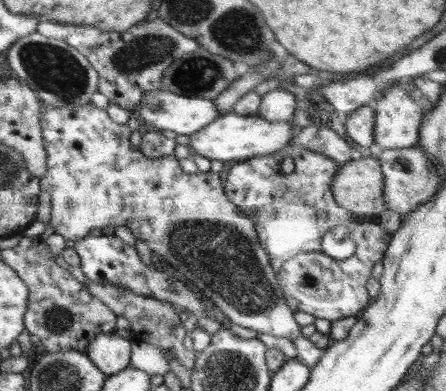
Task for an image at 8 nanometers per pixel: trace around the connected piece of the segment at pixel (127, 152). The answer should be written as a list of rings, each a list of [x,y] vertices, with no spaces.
[[[93,103],[81,107],[55,107],[47,106],[45,111],[45,142],[49,142],[49,174],[45,174],[45,178],[40,180],[43,183],[42,188],[51,197],[51,219],[48,224],[53,227],[55,234],[61,234],[65,239],[76,241],[87,237],[92,228],[103,228],[105,226],[128,226],[136,238],[144,238],[147,246],[161,256],[163,260],[171,265],[172,268],[181,273],[187,280],[191,280],[199,290],[203,292],[203,296],[207,296],[219,310],[231,320],[233,324],[243,326],[243,328],[251,328],[256,332],[272,334],[273,336],[281,336],[293,340],[303,335],[301,333],[302,326],[297,324],[294,319],[294,312],[287,306],[285,297],[283,297],[282,288],[277,283],[277,277],[271,267],[269,255],[264,252],[257,238],[256,226],[250,218],[246,217],[237,206],[234,206],[225,195],[223,181],[219,178],[219,174],[211,171],[207,173],[198,172],[196,174],[186,174],[180,168],[179,162],[174,155],[165,156],[159,159],[151,159],[143,156],[141,150],[133,150],[129,144],[129,136],[131,130],[127,128],[127,124],[121,125],[115,123],[111,119],[107,110],[96,107]]]

